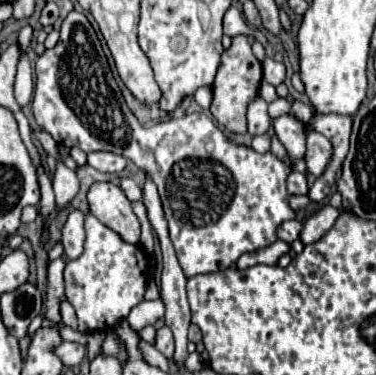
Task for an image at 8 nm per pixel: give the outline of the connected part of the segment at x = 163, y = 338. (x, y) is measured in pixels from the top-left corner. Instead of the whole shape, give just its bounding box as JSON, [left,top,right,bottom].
[156,327,174,359]

